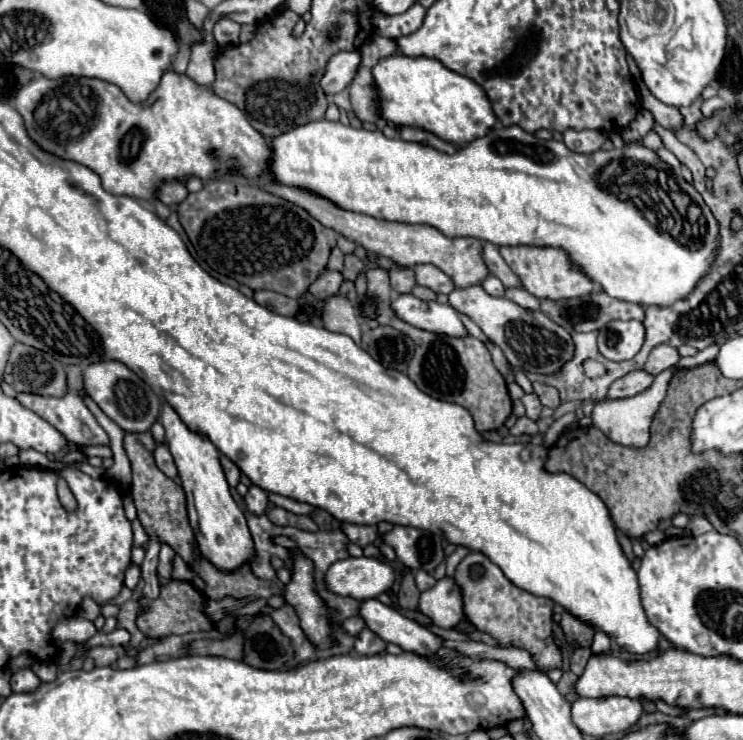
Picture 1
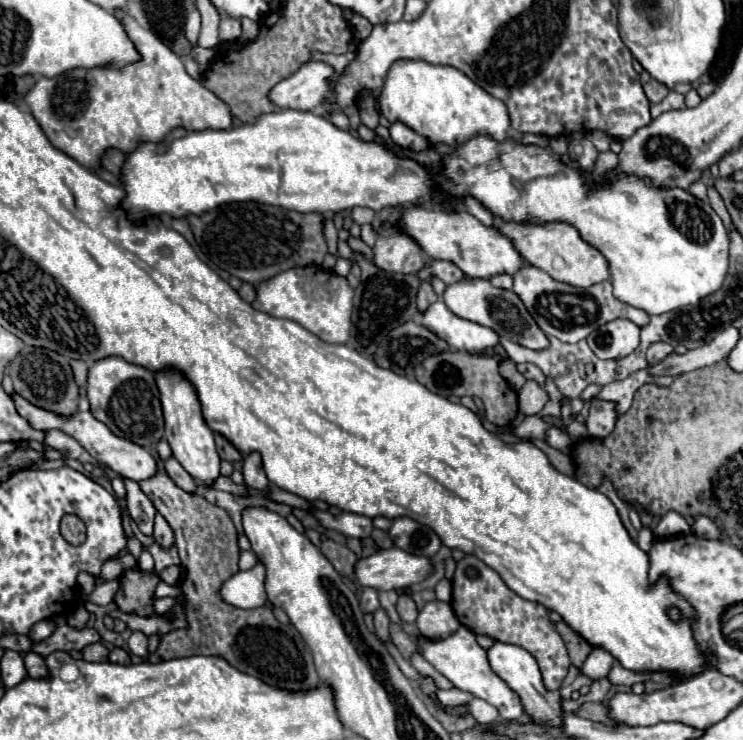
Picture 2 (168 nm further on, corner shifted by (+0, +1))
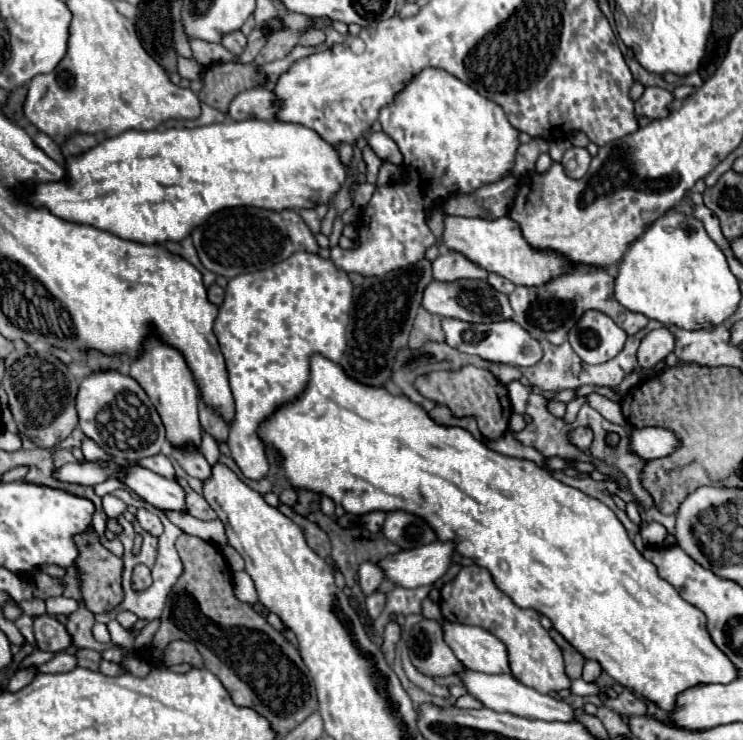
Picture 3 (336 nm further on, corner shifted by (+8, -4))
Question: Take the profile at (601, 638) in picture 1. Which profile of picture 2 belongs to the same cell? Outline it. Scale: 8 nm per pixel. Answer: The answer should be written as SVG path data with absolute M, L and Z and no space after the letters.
M593 648L589 658L585 660L585 664L581 666L581 674L585 674L591 680L599 680L609 674L611 664L613 664L613 656L607 650Z

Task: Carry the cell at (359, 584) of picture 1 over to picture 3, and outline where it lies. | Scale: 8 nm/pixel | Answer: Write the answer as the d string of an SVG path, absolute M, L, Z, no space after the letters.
M433 541L417 549L399 551L381 559L377 565L393 585L415 589L421 585L433 585L449 569L451 555L453 543Z

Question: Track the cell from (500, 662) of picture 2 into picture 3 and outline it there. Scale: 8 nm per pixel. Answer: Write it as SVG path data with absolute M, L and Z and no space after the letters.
M445 621L443 629L445 641L467 669L487 675L511 673L511 665L507 661L507 647L495 635L479 627L449 621Z

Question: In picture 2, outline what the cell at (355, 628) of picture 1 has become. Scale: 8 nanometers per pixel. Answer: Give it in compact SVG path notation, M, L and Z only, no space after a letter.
M365 588L361 594L361 608L363 612L375 612L375 608L379 608L379 592L375 588Z

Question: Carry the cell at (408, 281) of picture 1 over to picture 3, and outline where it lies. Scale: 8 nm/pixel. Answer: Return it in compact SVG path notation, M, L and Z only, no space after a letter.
M427 67L417 73L389 105L379 111L383 131L399 145L405 157L409 181L377 185L369 205L361 213L357 249L331 249L331 261L337 269L355 271L365 277L383 275L415 261L435 243L425 225L425 215L433 205L453 193L471 193L485 183L505 177L519 147L519 131L511 127L503 109L479 95L455 75Z

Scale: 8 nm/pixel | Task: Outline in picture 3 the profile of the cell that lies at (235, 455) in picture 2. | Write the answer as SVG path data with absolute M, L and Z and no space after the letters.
M199 403L199 421L201 421L201 427L205 433L209 433L215 441L227 441L227 433L229 433L229 427L225 425L225 421L213 413L207 405Z

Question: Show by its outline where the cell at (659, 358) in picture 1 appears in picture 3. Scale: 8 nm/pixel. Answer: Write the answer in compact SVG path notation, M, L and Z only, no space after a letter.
M655 329L651 331L639 345L637 361L639 367L645 371L651 371L659 361L663 361L675 347L675 339L667 329Z

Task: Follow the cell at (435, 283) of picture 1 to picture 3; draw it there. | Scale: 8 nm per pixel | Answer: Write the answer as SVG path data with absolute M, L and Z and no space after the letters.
M447 251L447 253L441 253L433 261L433 279L435 281L451 283L451 281L457 281L457 279L485 279L485 277L487 277L485 269L467 261L459 253Z

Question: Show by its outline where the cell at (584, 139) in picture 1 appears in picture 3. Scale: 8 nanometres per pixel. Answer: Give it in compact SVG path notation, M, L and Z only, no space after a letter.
M571 147L561 159L566 174L573 179L581 179L587 173L589 163L591 163L591 155L587 149L581 147Z

